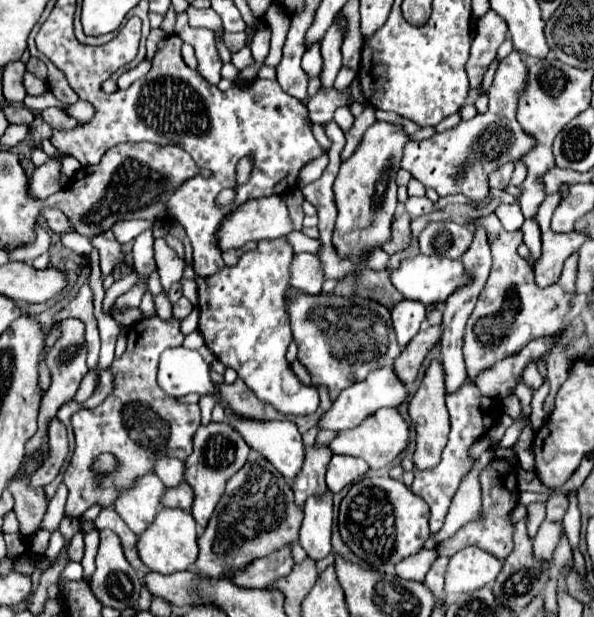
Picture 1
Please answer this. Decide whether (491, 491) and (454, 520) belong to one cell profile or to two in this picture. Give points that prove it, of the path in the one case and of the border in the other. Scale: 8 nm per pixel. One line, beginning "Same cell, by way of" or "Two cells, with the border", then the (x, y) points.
Two cells, with the border (438, 543), (449, 539), (454, 533), (458, 532), (458, 529), (470, 524), (470, 521), (478, 520), (481, 517), (482, 498), (479, 476), (488, 464)

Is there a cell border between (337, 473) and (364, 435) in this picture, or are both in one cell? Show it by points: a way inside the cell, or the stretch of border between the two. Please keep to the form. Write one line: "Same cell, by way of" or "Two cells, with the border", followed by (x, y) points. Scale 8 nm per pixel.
Two cells, with the border (335, 454), (349, 455), (352, 457), (362, 458), (370, 466), (371, 472)

